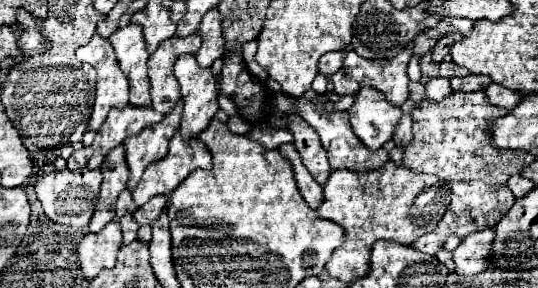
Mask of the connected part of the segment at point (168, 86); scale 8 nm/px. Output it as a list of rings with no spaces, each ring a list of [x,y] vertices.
[[[193,33],[187,37],[173,35],[165,39],[155,53],[149,55],[149,81],[151,81],[151,99],[153,109],[159,113],[169,113],[173,103],[181,97],[177,79],[173,75],[173,63],[181,53],[195,53],[201,47],[201,35]]]

